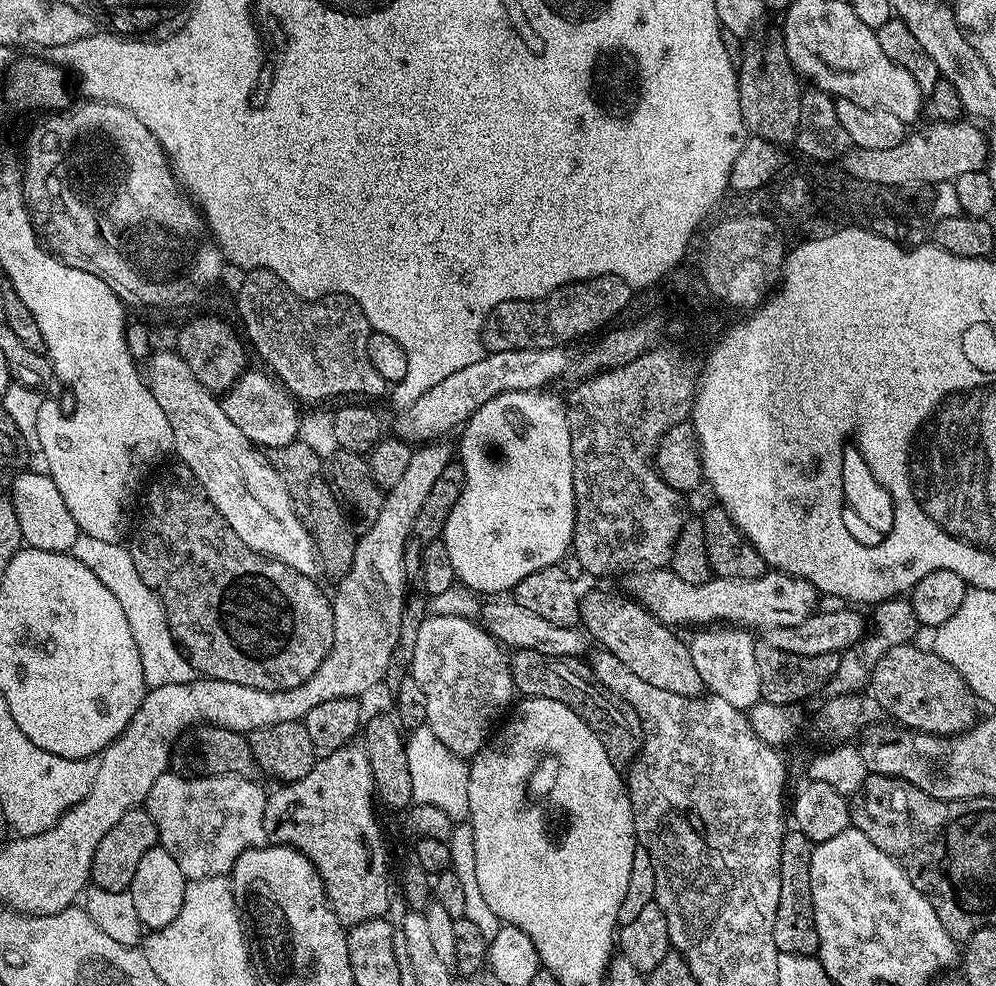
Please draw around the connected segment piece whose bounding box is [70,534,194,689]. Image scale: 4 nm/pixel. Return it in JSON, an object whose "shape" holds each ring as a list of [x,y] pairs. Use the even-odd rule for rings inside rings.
{"shape":[[[77,535],[70,554],[82,562],[94,574],[98,574],[98,582],[118,598],[122,610],[126,613],[126,622],[130,622],[130,634],[134,634],[134,642],[138,645],[138,658],[142,658],[142,674],[145,685],[149,689],[158,686],[174,686],[190,684],[194,679],[192,663],[177,644],[170,626],[166,622],[166,610],[154,590],[142,582],[138,570],[134,570],[134,558],[131,551],[123,543],[101,542],[98,538]]]}

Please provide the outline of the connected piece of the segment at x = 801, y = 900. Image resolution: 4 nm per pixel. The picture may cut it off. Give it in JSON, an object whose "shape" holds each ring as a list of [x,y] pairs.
{"shape":[[[799,830],[785,831],[780,855],[780,893],[778,914],[774,918],[774,942],[779,952],[795,956],[819,953],[818,926],[814,926],[814,902],[810,894],[810,862],[814,842]]]}

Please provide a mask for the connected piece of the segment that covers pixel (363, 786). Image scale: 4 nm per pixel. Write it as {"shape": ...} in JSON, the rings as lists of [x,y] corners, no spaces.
{"shape":[[[363,743],[344,744],[338,750],[321,755],[306,778],[277,788],[280,789],[268,796],[264,815],[269,841],[296,848],[316,867],[316,873],[324,883],[324,893],[328,896],[328,907],[340,919],[341,924],[351,926],[358,922],[381,919],[390,908],[388,848],[384,845],[384,836],[376,821],[374,774],[370,770],[370,758]]]}

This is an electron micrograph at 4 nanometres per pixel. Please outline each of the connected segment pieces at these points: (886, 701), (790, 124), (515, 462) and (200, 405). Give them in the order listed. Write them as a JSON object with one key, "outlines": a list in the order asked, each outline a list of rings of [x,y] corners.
{"outlines":[[[[909,642],[890,646],[878,666],[874,666],[870,681],[870,695],[880,705],[881,713],[889,712],[897,725],[914,732],[929,732],[931,736],[959,736],[976,725],[978,701],[970,686],[931,647],[915,648]]],[[[783,43],[760,44],[757,48],[748,48],[744,52],[744,57],[738,63],[738,75],[736,77],[736,102],[738,111],[744,119],[744,127],[751,135],[768,140],[774,145],[791,145],[796,139],[798,130],[798,116],[800,97],[802,95],[801,77],[792,69],[792,64],[788,60],[788,55]]],[[[510,390],[506,394],[498,394],[490,398],[473,416],[465,420],[459,429],[460,452],[458,448],[458,463],[464,470],[464,489],[454,502],[454,510],[450,510],[450,518],[446,518],[443,542],[446,554],[450,554],[450,562],[454,565],[454,574],[457,581],[470,591],[483,594],[508,594],[515,588],[526,574],[534,574],[534,570],[542,570],[551,564],[560,564],[564,555],[569,555],[572,547],[572,535],[576,525],[576,503],[574,502],[574,474],[572,473],[572,455],[570,454],[570,419],[569,409],[565,401],[560,400],[552,390]]],[[[173,349],[153,351],[149,356],[146,367],[146,378],[151,393],[157,399],[158,406],[170,421],[170,430],[174,434],[174,452],[179,463],[184,464],[194,474],[194,478],[206,490],[206,498],[214,502],[218,514],[226,518],[230,530],[246,542],[252,550],[271,560],[278,560],[298,570],[302,574],[315,577],[316,571],[321,571],[322,565],[319,556],[316,555],[316,543],[310,538],[306,526],[298,518],[296,507],[292,505],[292,495],[286,490],[282,478],[278,478],[275,467],[268,464],[259,456],[257,445],[234,426],[225,414],[221,401],[208,388],[202,386],[195,378],[194,372],[187,366],[185,360]]]]}

